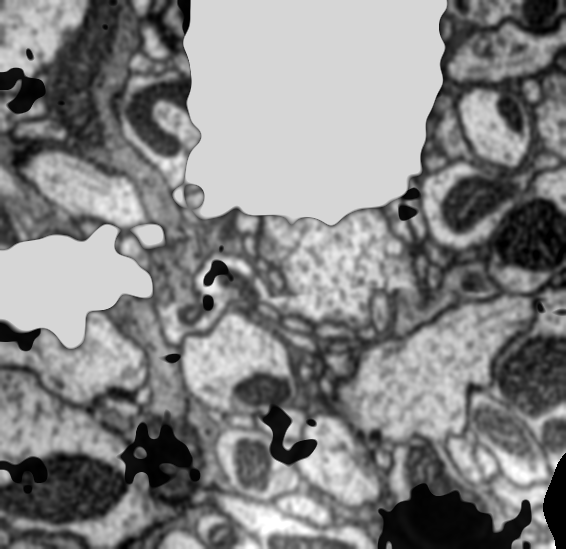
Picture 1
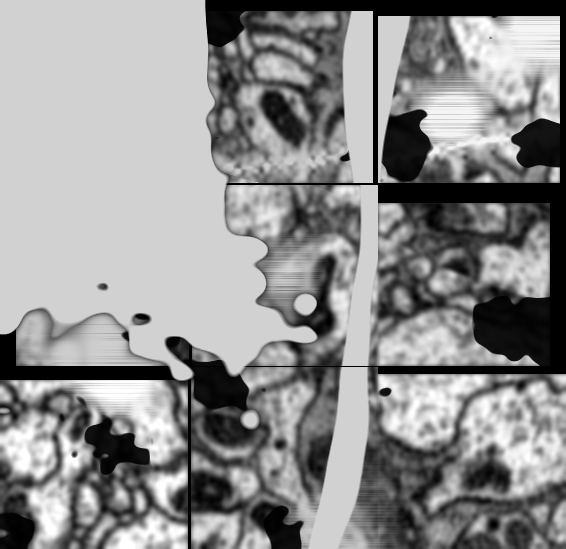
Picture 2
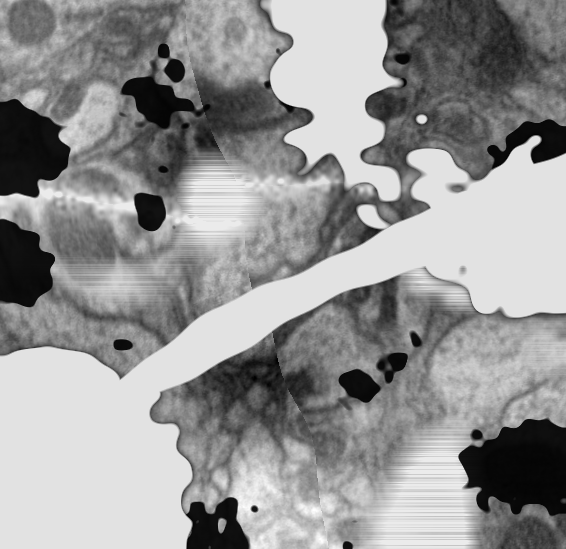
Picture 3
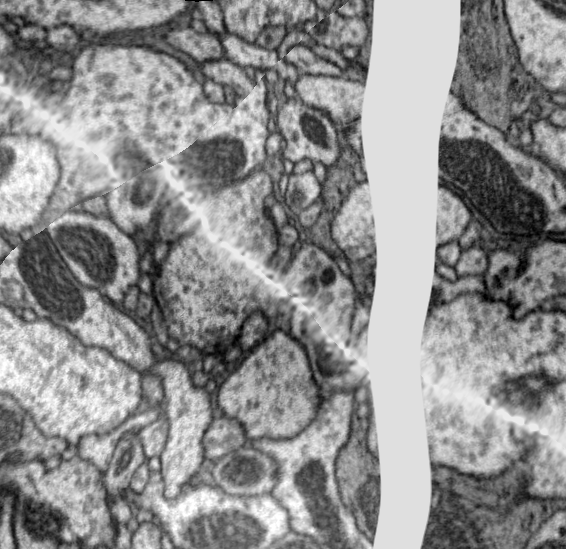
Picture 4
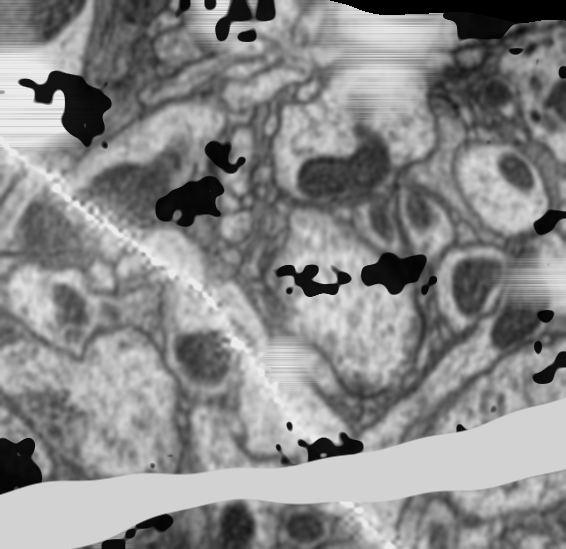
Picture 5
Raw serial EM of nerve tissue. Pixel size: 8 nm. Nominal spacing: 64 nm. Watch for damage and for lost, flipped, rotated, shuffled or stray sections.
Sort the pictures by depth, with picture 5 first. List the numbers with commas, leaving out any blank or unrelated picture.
5, 4, 2, 3, 1

